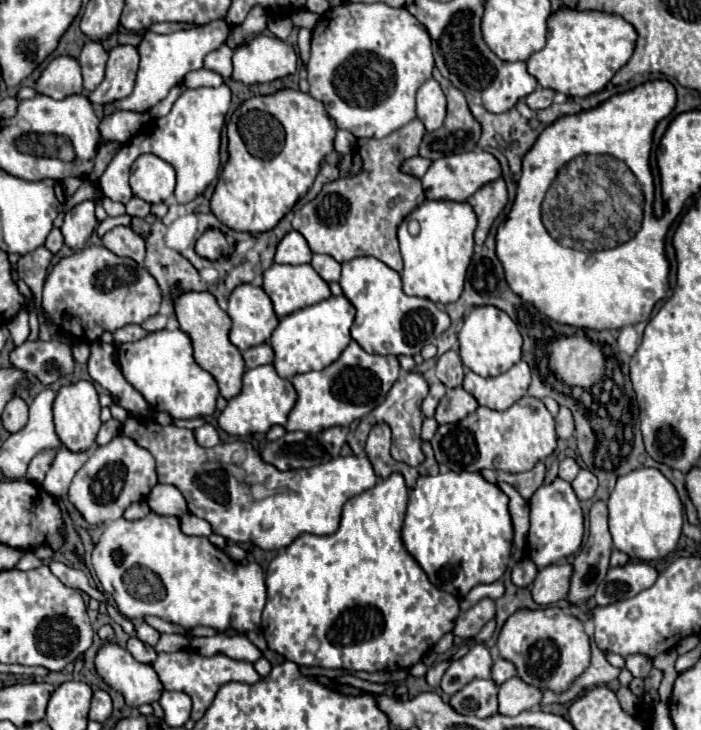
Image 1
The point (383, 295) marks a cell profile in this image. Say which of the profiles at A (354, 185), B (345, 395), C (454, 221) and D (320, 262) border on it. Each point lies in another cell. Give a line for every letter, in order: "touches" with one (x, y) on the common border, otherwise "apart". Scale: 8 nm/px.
A: touches (377, 259)
B: touches (370, 351)
C: touches (415, 295)
D: touches (340, 271)

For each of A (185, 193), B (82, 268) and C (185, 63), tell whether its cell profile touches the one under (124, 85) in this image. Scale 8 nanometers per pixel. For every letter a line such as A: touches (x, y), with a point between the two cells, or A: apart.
A: apart
B: apart
C: touches (134, 81)

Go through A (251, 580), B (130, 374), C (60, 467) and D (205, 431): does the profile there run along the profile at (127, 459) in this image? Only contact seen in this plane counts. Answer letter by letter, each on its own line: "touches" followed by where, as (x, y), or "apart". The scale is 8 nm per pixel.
A: touches (112, 521)
B: apart
C: touches (75, 473)
D: apart

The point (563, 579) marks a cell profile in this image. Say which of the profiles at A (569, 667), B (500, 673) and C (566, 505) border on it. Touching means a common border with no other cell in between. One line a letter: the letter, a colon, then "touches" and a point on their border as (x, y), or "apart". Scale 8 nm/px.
A: touches (548, 606)
B: apart
C: touches (551, 564)

